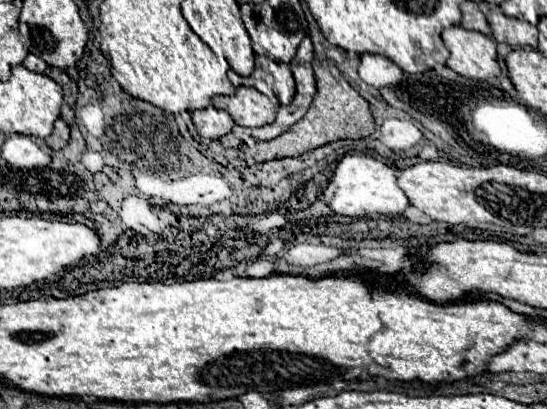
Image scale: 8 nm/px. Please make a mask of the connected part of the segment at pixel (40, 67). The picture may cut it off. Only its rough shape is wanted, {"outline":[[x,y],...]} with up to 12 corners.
{"outline":[[27,55],[23,65],[33,73],[45,73],[47,63],[37,55]]}

